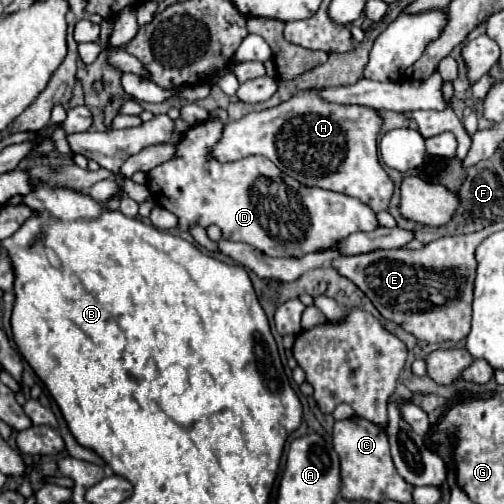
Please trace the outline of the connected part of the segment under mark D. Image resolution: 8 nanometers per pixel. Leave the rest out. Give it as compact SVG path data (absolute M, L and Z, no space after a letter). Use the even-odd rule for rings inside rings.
M217 118L191 126L177 144L175 156L147 172L147 186L153 198L165 210L177 214L181 230L187 230L193 222L201 224L203 228L217 224L223 230L223 238L251 244L267 256L305 256L321 248L331 248L337 242L349 238L353 232L369 232L379 226L377 214L361 200L331 190L301 186L299 182L281 174L281 170L265 156L247 156L235 162L219 162L211 152L213 146L217 146L221 140L223 126L225 124Z

